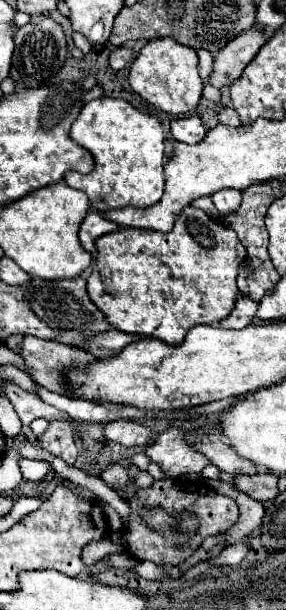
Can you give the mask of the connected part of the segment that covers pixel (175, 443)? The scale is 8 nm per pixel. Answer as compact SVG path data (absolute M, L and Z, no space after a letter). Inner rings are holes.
M169 427L155 439L153 445L147 445L143 451L171 479L185 473L201 473L203 467L209 465L203 455L197 455L193 447L185 443L185 433L187 429Z

